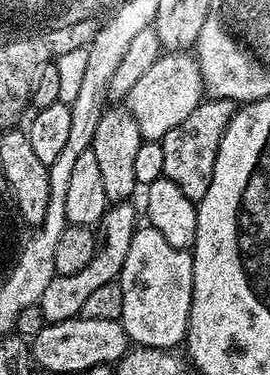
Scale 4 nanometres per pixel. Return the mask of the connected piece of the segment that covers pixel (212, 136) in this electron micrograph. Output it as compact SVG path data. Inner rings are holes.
M202 99L201 104L195 106L195 110L191 110L191 114L187 114L187 118L179 122L179 126L175 126L175 130L167 130L167 134L159 141L163 146L164 179L175 182L175 186L179 186L179 190L183 190L183 194L187 194L187 198L191 198L194 202L201 201L203 194L207 194L207 186L211 186L211 174L215 174L215 158L219 154L219 142L223 142L223 134L231 118L237 113L238 107L236 100Z

